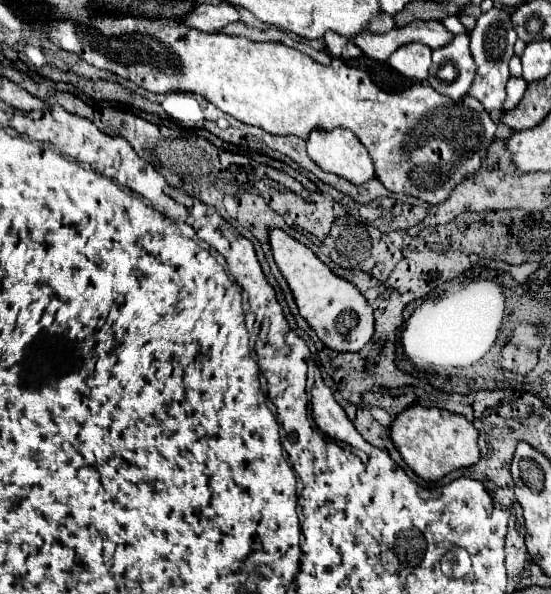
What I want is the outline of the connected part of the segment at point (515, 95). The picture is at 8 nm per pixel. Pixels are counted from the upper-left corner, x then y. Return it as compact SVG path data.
M510 77L508 79L508 83L506 83L506 93L508 93L508 97L506 97L506 103L504 103L504 111L510 111L510 109L514 109L516 105L518 105L518 101L524 97L524 91L526 91L526 81L520 77L520 79L516 79L516 77Z

